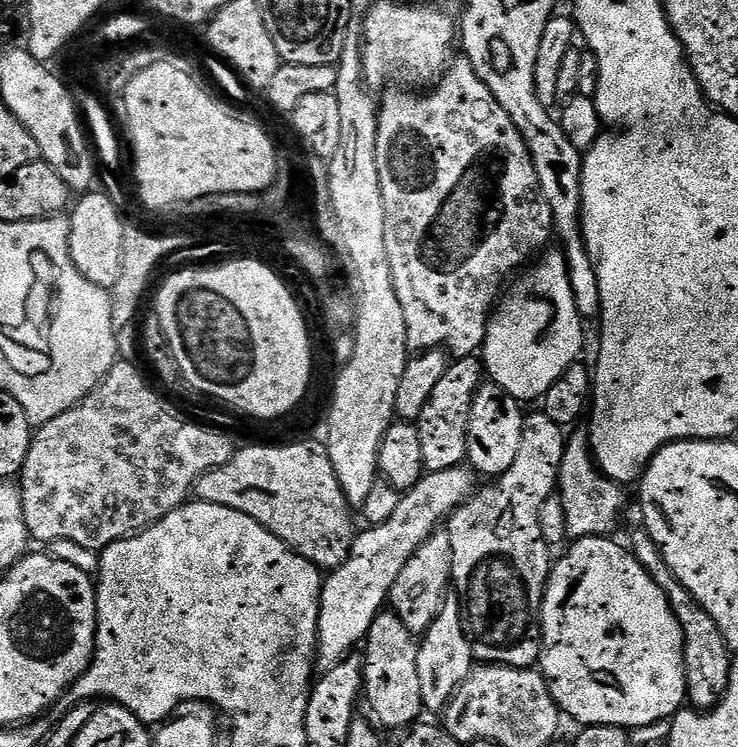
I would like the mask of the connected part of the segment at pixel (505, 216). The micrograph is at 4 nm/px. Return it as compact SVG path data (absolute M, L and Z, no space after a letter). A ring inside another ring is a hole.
M456 58L449 63L440 77L438 86L433 87L429 96L407 96L404 92L383 93L378 104L378 178L382 186L382 206L386 210L386 258L390 258L390 274L394 278L394 294L402 302L402 315L406 317L406 338L413 353L447 350L453 357L471 356L484 347L488 333L488 321L501 299L500 287L511 272L519 273L524 263L549 247L548 239L553 239L550 206L538 186L538 174L532 161L532 149L528 141L514 126L510 114L494 98L494 94L478 78L474 66L467 58Z

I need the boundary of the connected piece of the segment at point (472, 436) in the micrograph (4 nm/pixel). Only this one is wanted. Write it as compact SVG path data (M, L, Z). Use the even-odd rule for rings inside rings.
M485 382L480 385L470 406L470 422L466 434L467 463L473 472L481 477L488 476L484 478L495 478L510 470L510 466L514 466L514 458L518 458L518 450L522 446L526 415L525 409L520 408L523 408L521 401L515 400L497 384Z

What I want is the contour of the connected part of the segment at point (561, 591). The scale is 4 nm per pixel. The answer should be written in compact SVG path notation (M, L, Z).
M581 536L571 541L568 553L557 559L552 566L552 573L548 576L548 585L544 591L544 601L540 607L540 634L542 637L542 651L538 661L539 671L544 673L548 681L550 694L555 698L565 717L573 716L577 725L609 724L635 730L648 728L659 720L671 721L677 712L685 707L688 691L686 690L686 670L684 669L684 631L670 606L668 596L660 589L658 582L637 562L627 547L615 544L615 539L606 536Z

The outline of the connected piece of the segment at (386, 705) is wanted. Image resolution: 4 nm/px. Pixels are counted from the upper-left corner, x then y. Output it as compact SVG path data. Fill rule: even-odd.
M382 610L374 618L368 631L368 639L362 645L364 666L363 699L368 700L372 712L388 728L403 730L412 727L425 711L422 702L422 686L418 682L417 637L402 626L402 620L391 610Z

